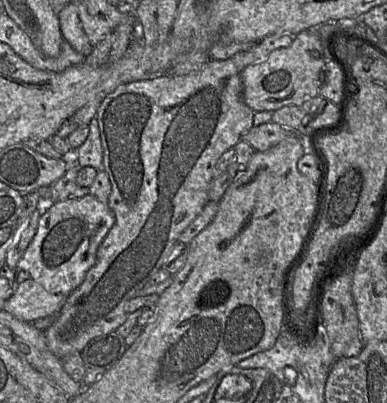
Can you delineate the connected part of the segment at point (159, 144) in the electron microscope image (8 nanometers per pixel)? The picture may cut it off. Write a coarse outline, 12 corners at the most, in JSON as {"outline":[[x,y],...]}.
{"outline":[[271,35],[118,86],[96,120],[115,222],[44,331],[58,358],[127,319],[253,125]]}

